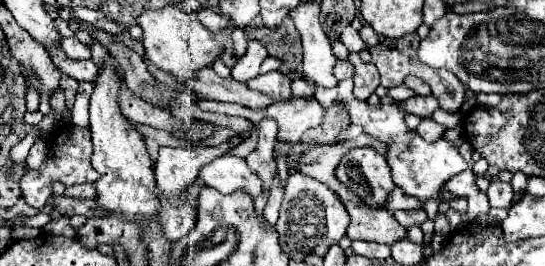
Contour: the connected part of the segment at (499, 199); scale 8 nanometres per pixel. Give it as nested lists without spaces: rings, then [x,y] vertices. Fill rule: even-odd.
[[[493,181],[487,189],[487,197],[489,197],[489,205],[491,207],[511,207],[513,201],[513,187],[511,183],[503,183],[503,181]]]

